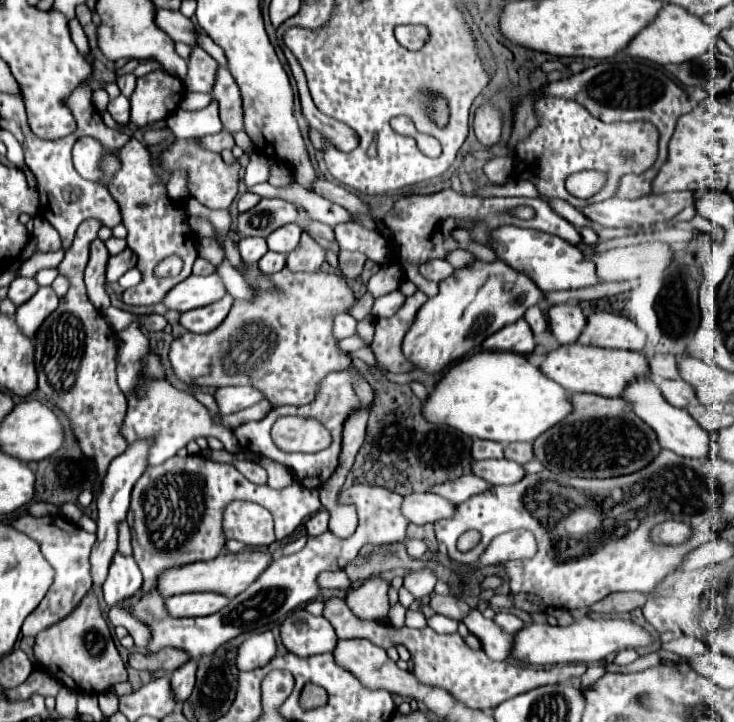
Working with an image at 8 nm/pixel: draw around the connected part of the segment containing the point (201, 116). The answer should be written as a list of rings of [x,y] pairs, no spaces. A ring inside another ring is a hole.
[[[213,100],[207,108],[187,112],[177,108],[169,118],[167,126],[173,130],[177,138],[201,138],[207,134],[221,132],[221,120],[217,114],[217,102]]]

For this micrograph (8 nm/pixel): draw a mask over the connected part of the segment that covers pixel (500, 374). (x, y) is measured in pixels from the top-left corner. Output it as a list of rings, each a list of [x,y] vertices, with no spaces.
[[[479,352],[467,360],[457,362],[445,372],[445,376],[439,380],[439,384],[429,394],[423,406],[425,418],[429,418],[435,424],[455,426],[455,430],[471,438],[495,440],[501,444],[534,443],[541,434],[545,434],[545,430],[559,424],[571,412],[573,412],[571,392],[567,392],[563,386],[547,378],[539,366],[529,364],[525,356],[519,356],[513,352]]]

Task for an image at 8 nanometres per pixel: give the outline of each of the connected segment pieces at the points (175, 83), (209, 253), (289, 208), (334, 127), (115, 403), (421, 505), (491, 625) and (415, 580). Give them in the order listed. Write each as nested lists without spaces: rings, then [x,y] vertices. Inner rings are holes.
[[[165,70],[137,78],[137,88],[131,94],[131,124],[141,128],[167,118],[183,100],[183,92],[183,82]]]
[[[200,238],[198,240],[198,255],[207,258],[213,266],[219,266],[223,262],[223,250],[211,238]]]
[[[263,198],[255,208],[237,216],[237,234],[241,236],[269,236],[273,230],[295,222],[297,208],[279,198]]]
[[[281,44],[281,48],[283,48],[283,54],[285,54],[285,58],[287,58],[289,66],[291,66],[293,78],[295,78],[295,82],[297,82],[299,98],[301,98],[301,108],[303,108],[303,114],[305,114],[307,122],[309,122],[313,128],[321,130],[321,132],[329,138],[329,142],[333,142],[339,150],[351,152],[353,148],[357,148],[357,144],[359,144],[357,132],[355,132],[353,128],[349,128],[347,124],[343,124],[343,122],[335,120],[335,118],[329,118],[329,116],[321,114],[321,112],[315,108],[315,104],[313,104],[313,100],[311,100],[311,94],[309,94],[309,88],[307,88],[305,72],[303,72],[303,68],[299,66],[299,60],[293,58],[293,52],[289,52],[289,48],[287,48],[285,44]]]
[[[87,220],[77,228],[71,248],[65,252],[65,258],[58,265],[59,274],[71,280],[69,292],[61,298],[59,308],[43,320],[33,342],[39,390],[47,396],[47,400],[69,414],[81,450],[85,456],[97,462],[97,470],[101,470],[103,478],[105,466],[109,466],[117,454],[127,450],[127,442],[119,434],[127,402],[117,386],[117,338],[107,326],[103,314],[91,304],[83,284],[84,270],[89,260],[89,244],[97,238],[99,228],[101,222],[97,220]]]
[[[413,492],[403,500],[403,514],[413,524],[427,524],[427,522],[437,522],[441,518],[451,518],[455,510],[457,506],[451,500],[431,492],[425,494]]]
[[[471,610],[469,618],[465,618],[465,626],[471,634],[475,634],[483,650],[489,654],[489,658],[495,660],[507,660],[513,650],[513,634],[505,632],[501,626],[497,626],[493,620],[487,620],[479,610]]]
[[[429,570],[421,572],[409,572],[405,576],[405,588],[413,594],[415,600],[427,600],[433,594],[433,588],[437,584],[437,578]]]

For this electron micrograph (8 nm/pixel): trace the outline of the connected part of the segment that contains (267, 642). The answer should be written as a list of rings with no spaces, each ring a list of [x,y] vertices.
[[[271,630],[249,636],[237,652],[237,668],[241,672],[255,670],[269,664],[277,654],[277,638]]]

